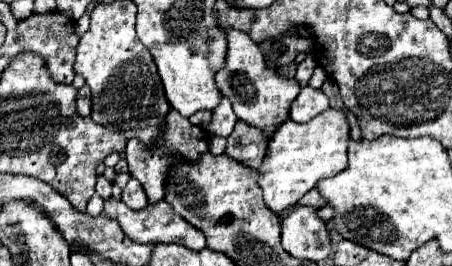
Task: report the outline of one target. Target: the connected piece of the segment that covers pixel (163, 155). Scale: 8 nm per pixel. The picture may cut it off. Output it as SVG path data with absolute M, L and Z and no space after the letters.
M175 110L169 112L167 126L163 130L163 138L155 146L145 148L137 140L127 142L125 160L129 162L129 174L141 182L141 186L145 188L151 202L157 202L163 198L163 184L165 184L169 164L173 162L173 156L181 156L181 158L191 160L191 162L201 156L201 128L191 124L187 118L179 116L179 112L175 112Z

